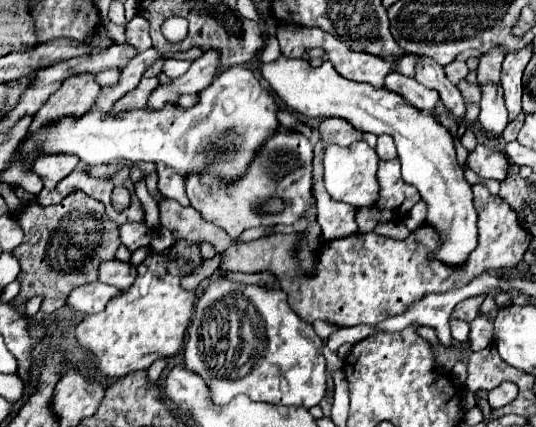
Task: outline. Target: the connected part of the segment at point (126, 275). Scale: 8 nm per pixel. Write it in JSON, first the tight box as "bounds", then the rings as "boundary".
{"bounds":[98,260,136,290],"boundary":[[[108,260],[98,268],[98,282],[116,286],[120,290],[128,290],[134,280],[136,280],[136,268],[130,266],[128,262],[118,262],[118,260]]]}

